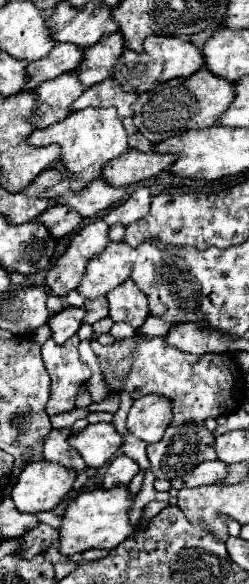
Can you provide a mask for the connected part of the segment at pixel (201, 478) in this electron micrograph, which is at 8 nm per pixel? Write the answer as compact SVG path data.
M220 459L214 461L204 461L200 463L192 473L184 475L184 477L176 477L172 479L172 487L174 489L182 489L182 487L200 487L200 485L214 485L216 481L226 477L226 463L222 463Z

